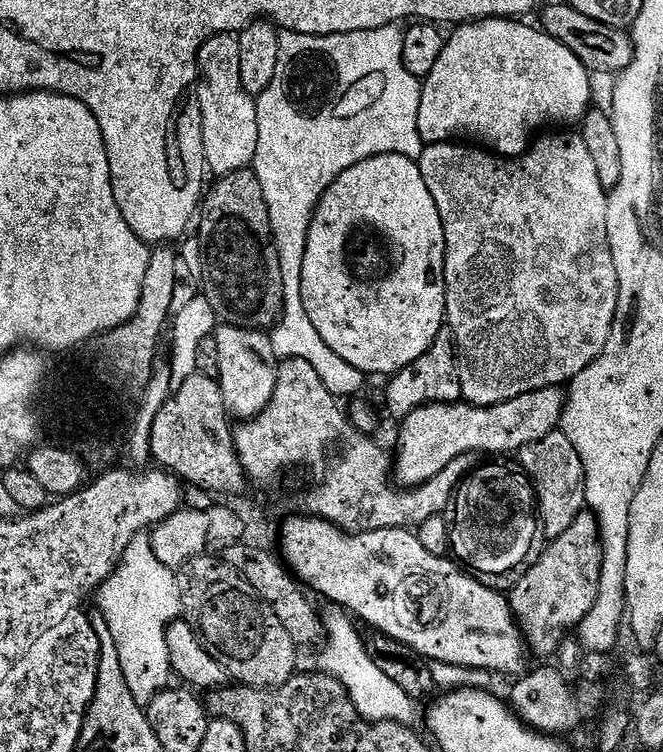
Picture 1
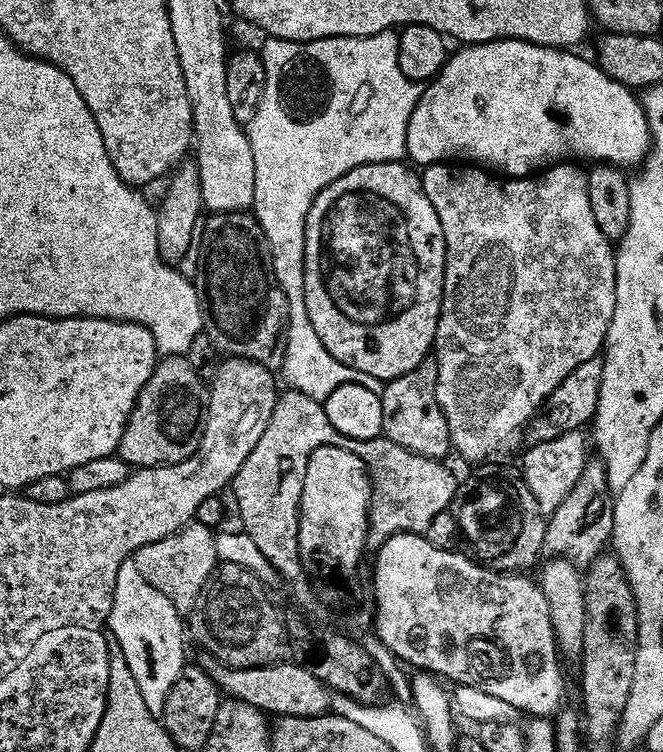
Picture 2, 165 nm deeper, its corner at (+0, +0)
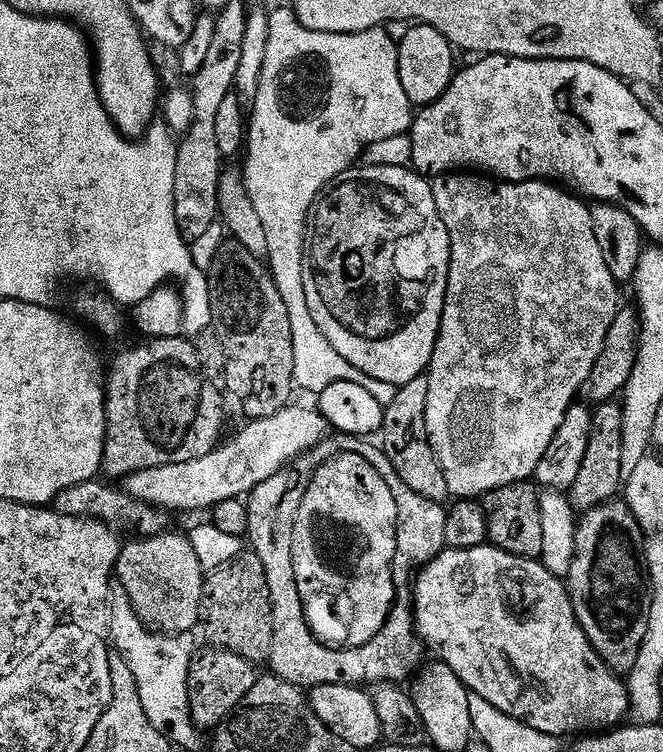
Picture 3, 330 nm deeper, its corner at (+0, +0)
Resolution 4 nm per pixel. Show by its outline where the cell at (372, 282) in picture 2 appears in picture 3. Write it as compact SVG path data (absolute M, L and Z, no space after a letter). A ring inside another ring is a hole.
M356 166L337 178L316 197L308 217L306 233L306 251L302 266L302 286L306 290L306 302L310 306L310 314L314 314L314 322L318 322L318 330L334 346L350 366L362 370L370 378L378 378L378 382L390 382L396 389L406 382L414 382L414 378L425 375L428 363L432 360L436 339L440 333L440 323L444 313L444 299L448 289L448 271L452 261L450 234L438 214L438 206L434 202L431 183L415 170L395 168L394 166Z

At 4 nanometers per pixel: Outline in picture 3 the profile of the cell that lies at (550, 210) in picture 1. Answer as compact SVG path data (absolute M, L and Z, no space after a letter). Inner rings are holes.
M464 170L445 172L443 176L435 177L431 186L438 214L450 234L452 261L448 271L448 289L440 333L426 373L426 434L442 466L449 493L456 498L482 498L496 488L507 484L523 484L535 477L538 462L542 462L542 454L546 454L546 446L550 446L550 438L554 438L558 426L562 426L566 410L572 407L586 378L590 376L590 370L594 370L594 362L598 362L598 354L602 354L606 334L622 307L621 285L614 274L610 274L606 258L602 258L598 238L594 238L591 207L579 195L543 180L524 180L521 184L510 184L484 174L469 174Z

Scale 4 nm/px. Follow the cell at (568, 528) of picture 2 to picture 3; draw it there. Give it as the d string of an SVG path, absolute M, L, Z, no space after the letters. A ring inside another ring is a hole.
M616 402L595 405L592 408L590 442L586 446L586 458L582 458L582 466L578 469L578 478L574 478L574 486L566 492L573 510L583 514L598 504L608 503L619 493L616 492L619 488L621 491L625 476L623 407Z

